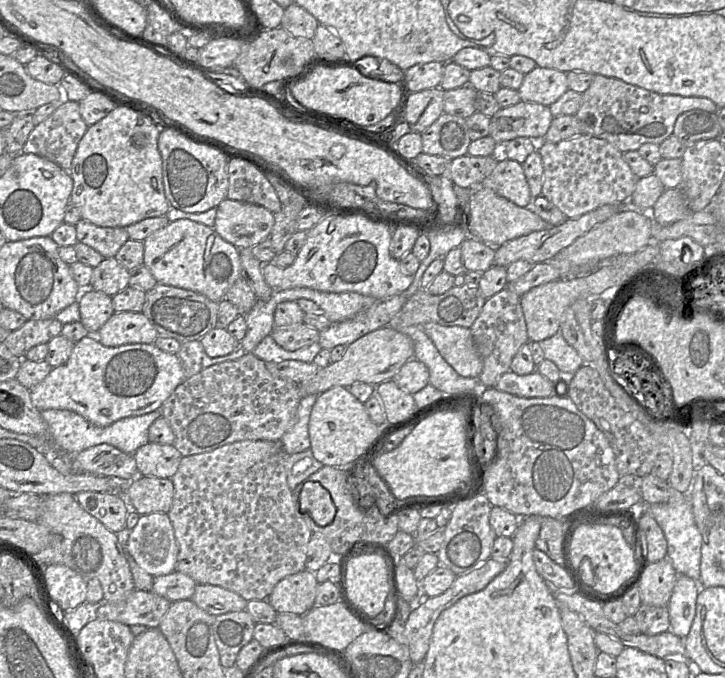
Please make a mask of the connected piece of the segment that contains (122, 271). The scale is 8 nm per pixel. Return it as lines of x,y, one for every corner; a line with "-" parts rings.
115,257
104,258
104,260
93,269
89,288
102,291
113,297
129,285
129,280
129,270
122,266

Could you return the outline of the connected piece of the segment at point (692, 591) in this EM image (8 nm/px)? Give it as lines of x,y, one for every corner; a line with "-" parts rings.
677,573
677,580
667,605
670,630
685,638
692,626
696,613
696,600
700,591
700,580

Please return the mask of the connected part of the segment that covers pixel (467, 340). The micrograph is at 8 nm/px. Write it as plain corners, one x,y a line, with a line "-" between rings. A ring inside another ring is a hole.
426,323
422,328
441,356
460,376
479,377
483,361
470,328
437,323

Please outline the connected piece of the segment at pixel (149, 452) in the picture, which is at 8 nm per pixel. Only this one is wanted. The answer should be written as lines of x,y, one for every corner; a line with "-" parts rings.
148,442
133,454
138,476
170,478
176,473
182,459
173,444

